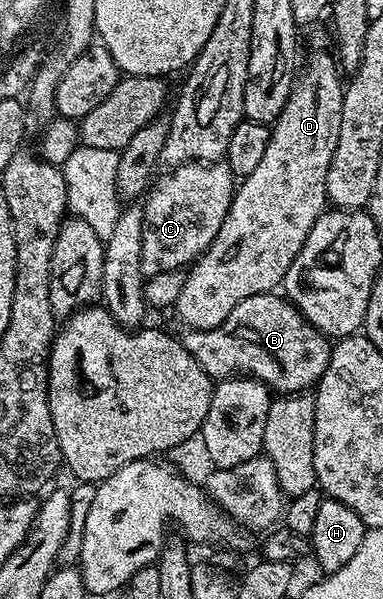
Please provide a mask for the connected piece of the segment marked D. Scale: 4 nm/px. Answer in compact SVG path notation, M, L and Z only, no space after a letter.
M315 53L308 59L307 70L298 74L281 115L271 125L269 148L261 163L253 170L253 175L238 182L221 231L217 231L211 246L190 266L185 287L181 287L181 295L177 295L173 312L184 321L187 329L217 327L229 319L237 303L245 303L245 299L253 295L270 293L282 286L283 276L289 271L293 259L297 259L297 251L301 251L309 231L313 231L313 223L317 223L329 205L327 176L329 163L333 163L333 151L337 151L337 131L341 131L344 88L344 78L332 54L330 57L327 53Z

